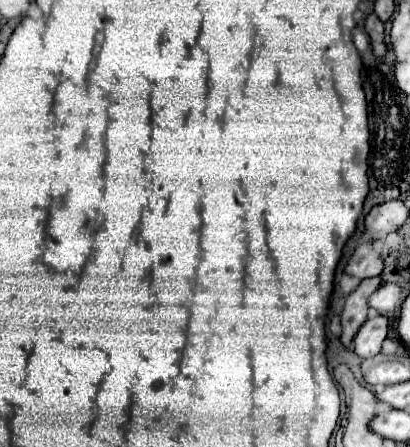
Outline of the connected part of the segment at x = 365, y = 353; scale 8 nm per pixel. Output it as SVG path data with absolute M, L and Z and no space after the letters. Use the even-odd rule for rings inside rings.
M385 316L369 318L353 338L353 352L363 360L379 354L381 342L387 338L389 320Z

